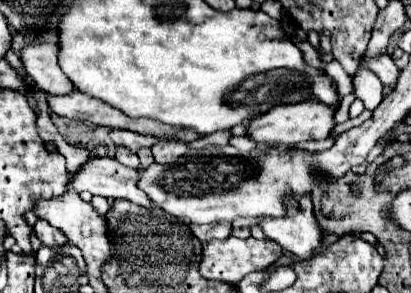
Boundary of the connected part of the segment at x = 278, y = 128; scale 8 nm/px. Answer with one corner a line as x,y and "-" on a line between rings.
315,100
299,102
299,104
285,104
275,106
267,114
261,114
259,118
251,120
247,126
247,136
255,140
257,144
285,144
295,146
307,140
325,140
333,128
333,112
331,108
323,108
321,104
315,104

